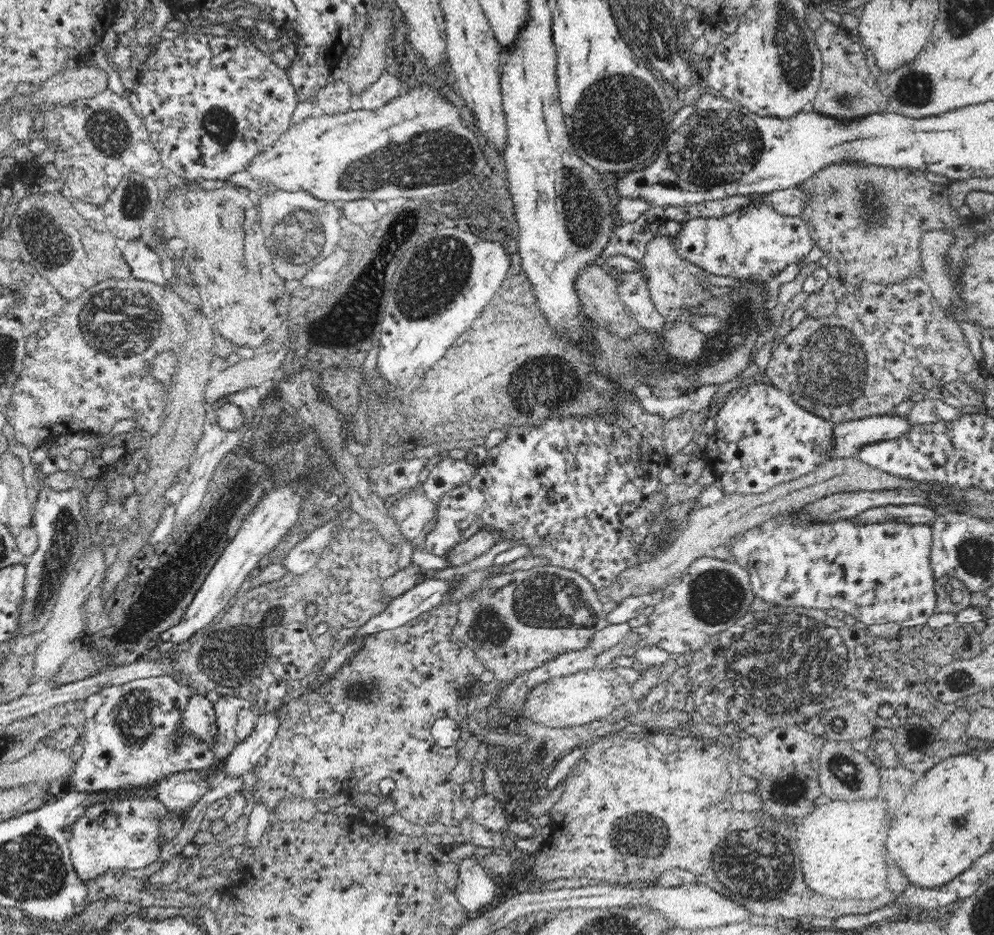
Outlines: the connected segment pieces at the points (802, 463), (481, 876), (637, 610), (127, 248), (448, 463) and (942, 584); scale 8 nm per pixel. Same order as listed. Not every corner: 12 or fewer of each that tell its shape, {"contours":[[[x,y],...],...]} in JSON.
{"contours":[[[764,378],[713,410],[702,458],[727,494],[826,463],[833,423]],[[474,855],[459,863],[455,894],[469,913],[489,909],[506,889]],[[664,588],[631,595],[604,614],[608,624],[636,621],[646,606],[658,604]],[[121,245],[138,280],[165,284],[161,259],[150,245]],[[435,460],[421,484],[430,500],[474,478],[476,465]],[[946,575],[935,580],[936,614],[971,607],[970,589]]]}

